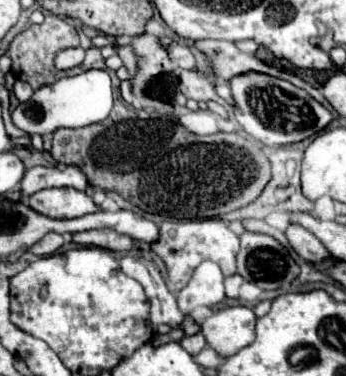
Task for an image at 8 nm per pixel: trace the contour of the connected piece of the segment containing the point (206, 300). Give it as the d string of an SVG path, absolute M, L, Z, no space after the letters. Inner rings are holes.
M203 261L185 289L177 295L177 305L185 315L191 315L195 307L215 307L225 299L223 273L213 261Z

